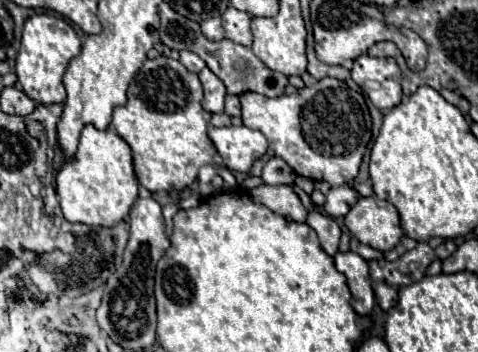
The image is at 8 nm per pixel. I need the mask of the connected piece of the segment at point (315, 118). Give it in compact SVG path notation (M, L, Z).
M332 77L320 79L316 83L314 97L306 97L306 101L302 99L300 93L280 95L280 97L274 97L274 99L264 97L260 93L242 93L240 103L242 103L244 125L260 131L268 139L268 151L262 159L258 159L254 163L254 167L250 169L250 175L260 175L262 167L272 157L284 159L302 177L308 177L308 179L314 179L314 181L328 181L330 187L352 183L354 177L358 175L358 167L360 167L362 157L368 149L368 143L372 139L372 119L370 119L364 97L358 91L352 91L344 81L338 81L338 79L332 79Z

